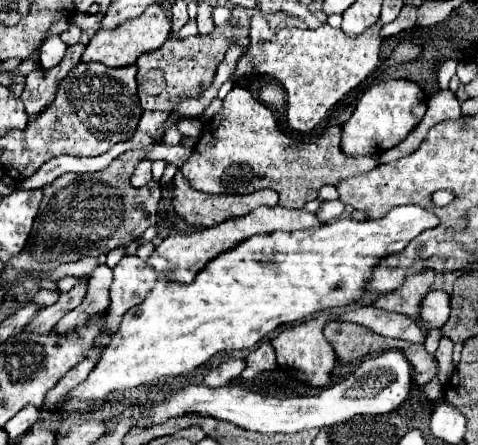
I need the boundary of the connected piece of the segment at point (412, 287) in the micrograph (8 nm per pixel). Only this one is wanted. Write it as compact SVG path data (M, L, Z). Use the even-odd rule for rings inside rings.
M418 270L414 274L408 274L408 278L398 290L382 294L372 306L382 308L382 310L392 310L392 312L396 310L400 314L416 318L420 300L424 298L424 292L430 290L434 276L436 276L434 270Z

